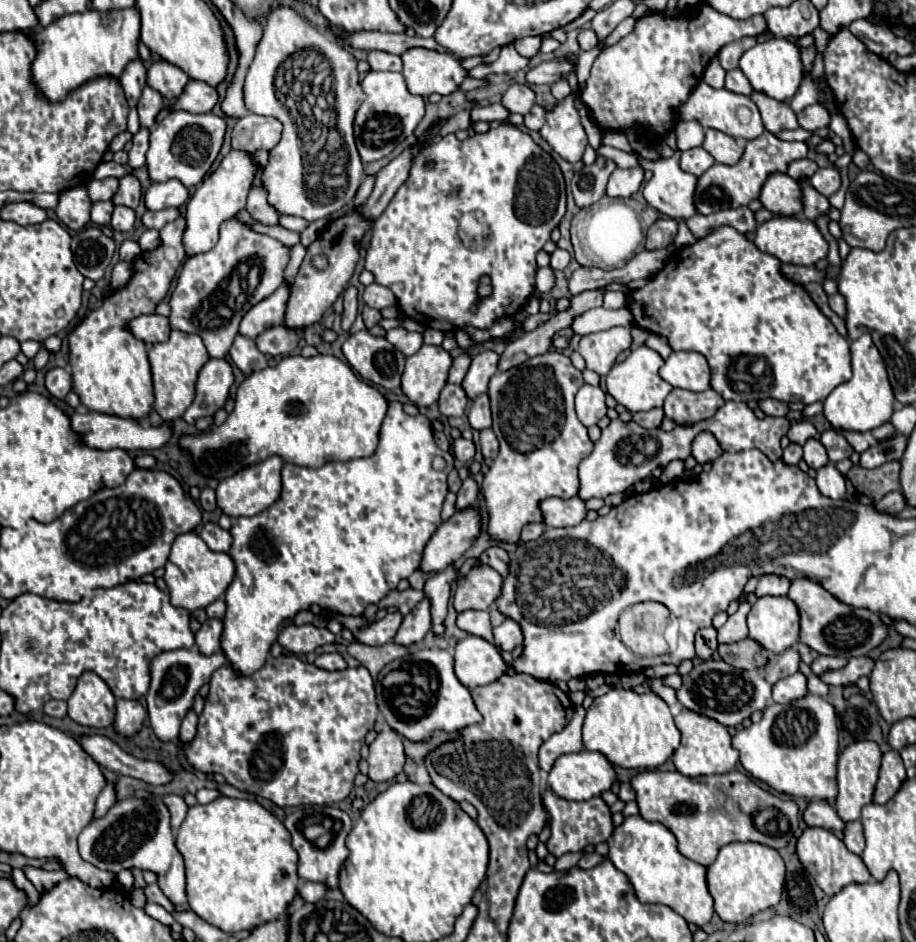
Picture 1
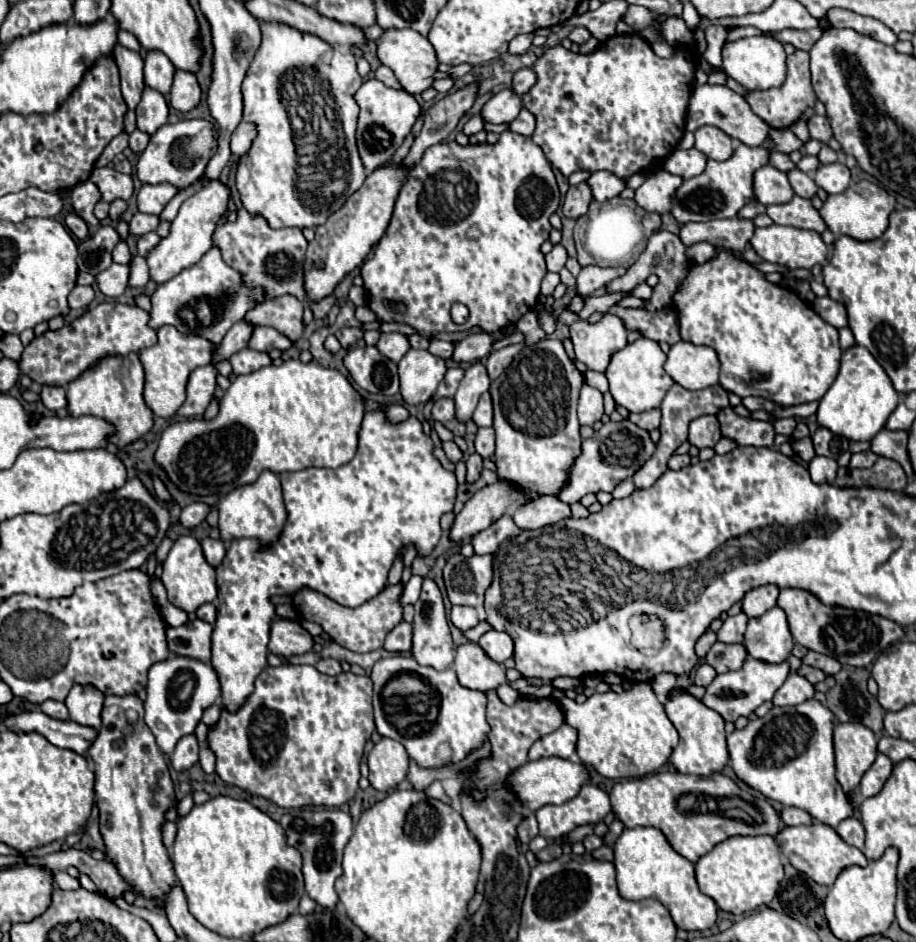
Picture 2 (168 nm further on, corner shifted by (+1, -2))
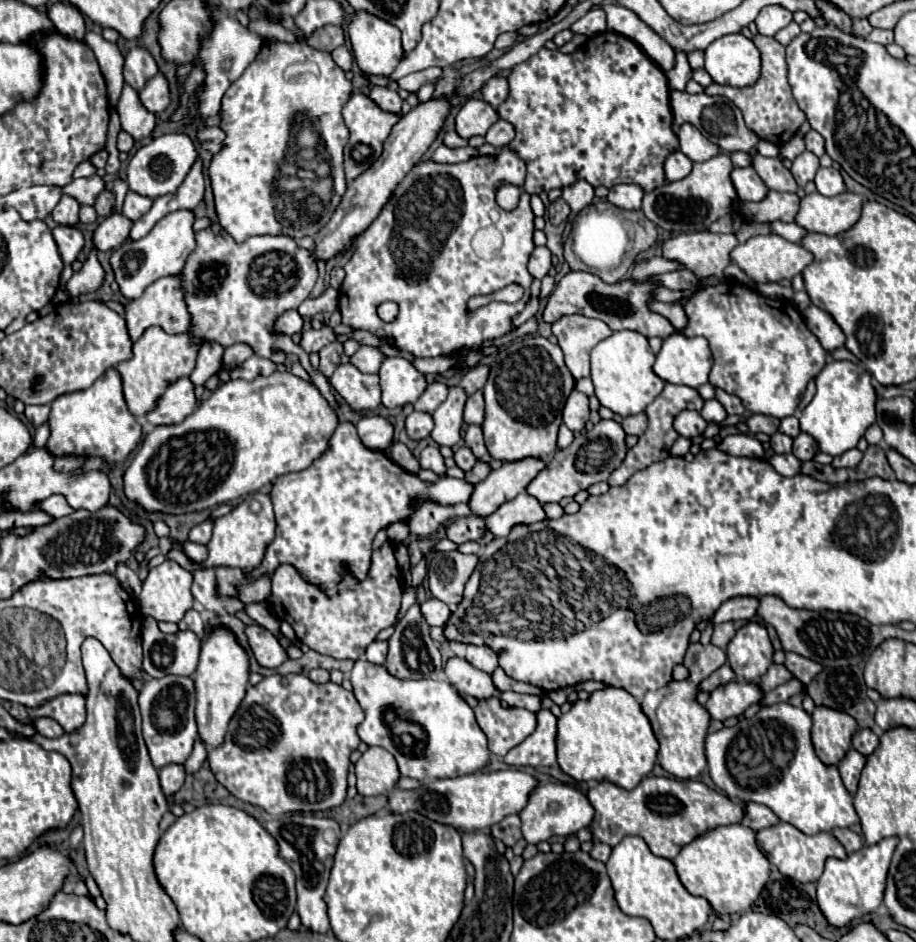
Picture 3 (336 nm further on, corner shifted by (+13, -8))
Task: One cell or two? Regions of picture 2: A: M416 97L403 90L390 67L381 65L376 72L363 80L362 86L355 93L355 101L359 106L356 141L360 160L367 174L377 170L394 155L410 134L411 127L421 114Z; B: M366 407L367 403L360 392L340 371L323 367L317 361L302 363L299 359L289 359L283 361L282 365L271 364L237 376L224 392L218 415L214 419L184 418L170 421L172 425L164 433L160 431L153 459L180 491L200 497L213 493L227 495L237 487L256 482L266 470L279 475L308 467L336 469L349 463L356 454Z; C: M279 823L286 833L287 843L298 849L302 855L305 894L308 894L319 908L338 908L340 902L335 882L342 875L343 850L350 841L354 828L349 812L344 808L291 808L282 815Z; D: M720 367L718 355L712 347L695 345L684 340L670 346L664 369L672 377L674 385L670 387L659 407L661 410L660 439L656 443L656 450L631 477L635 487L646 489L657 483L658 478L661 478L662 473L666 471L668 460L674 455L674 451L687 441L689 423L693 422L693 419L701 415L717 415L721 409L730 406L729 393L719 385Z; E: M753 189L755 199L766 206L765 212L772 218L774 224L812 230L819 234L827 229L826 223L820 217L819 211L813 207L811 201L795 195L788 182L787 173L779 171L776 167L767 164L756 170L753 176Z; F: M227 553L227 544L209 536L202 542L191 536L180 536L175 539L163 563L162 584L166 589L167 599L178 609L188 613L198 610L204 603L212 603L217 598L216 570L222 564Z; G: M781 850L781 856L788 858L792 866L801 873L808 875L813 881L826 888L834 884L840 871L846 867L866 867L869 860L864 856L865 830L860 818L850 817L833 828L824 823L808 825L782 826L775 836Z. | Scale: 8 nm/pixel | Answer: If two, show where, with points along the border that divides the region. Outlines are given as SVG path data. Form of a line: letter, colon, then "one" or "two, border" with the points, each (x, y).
A: two, border (371, 76), (387, 86), (402, 89)
B: one
C: one
D: two, border (674, 382), (690, 390), (718, 384)
E: two, border (794, 194), (786, 202), (774, 202), (766, 206)
F: two, border (201, 542), (200, 546), (203, 557), (214, 568)
G: two, border (835, 828), (835, 832), (845, 842), (862, 850)

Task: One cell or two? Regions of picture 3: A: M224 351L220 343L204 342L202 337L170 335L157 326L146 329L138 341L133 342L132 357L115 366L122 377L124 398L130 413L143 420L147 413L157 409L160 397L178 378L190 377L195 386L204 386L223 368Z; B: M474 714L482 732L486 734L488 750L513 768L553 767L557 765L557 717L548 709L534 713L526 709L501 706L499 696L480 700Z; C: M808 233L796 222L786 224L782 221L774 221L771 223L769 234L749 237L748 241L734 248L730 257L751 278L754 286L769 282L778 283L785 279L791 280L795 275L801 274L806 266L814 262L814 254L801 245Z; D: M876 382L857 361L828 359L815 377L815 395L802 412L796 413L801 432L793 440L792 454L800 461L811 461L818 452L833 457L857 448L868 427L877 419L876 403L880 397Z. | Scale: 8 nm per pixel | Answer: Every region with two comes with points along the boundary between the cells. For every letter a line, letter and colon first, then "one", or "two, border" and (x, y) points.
A: two, border (205, 342), (197, 350), (195, 364), (189, 376)
B: two, border (536, 713), (537, 722), (535, 729), (514, 746), (503, 758)
C: two, border (771, 232), (786, 239), (800, 244)
D: two, border (801, 432), (807, 432), (816, 441), (819, 451)

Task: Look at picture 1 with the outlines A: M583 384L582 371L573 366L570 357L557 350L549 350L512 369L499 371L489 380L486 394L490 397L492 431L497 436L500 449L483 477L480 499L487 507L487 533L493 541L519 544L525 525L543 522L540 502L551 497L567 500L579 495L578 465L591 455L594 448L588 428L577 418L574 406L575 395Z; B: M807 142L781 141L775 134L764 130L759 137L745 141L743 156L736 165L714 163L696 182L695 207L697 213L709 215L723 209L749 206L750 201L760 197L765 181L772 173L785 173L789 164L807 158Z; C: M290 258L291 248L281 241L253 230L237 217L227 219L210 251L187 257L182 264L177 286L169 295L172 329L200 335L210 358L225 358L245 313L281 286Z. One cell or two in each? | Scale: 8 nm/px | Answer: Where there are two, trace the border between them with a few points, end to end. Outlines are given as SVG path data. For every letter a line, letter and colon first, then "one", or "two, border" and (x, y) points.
A: one
B: one
C: one

